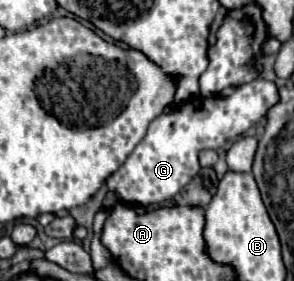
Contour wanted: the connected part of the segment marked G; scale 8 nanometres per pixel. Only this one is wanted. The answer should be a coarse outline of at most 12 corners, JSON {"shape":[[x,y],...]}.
{"shape":[[252,80],[160,114],[106,180],[142,206],[178,194],[198,152],[244,134],[278,102]]}

